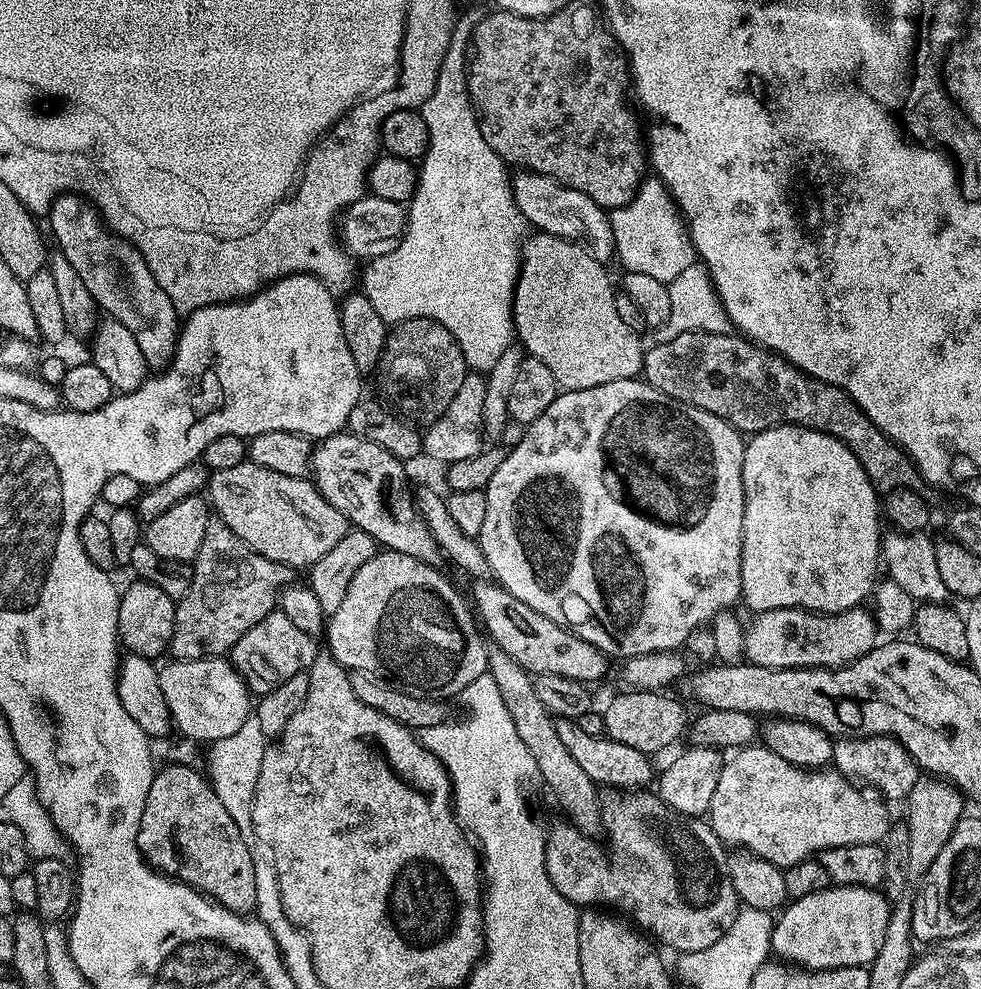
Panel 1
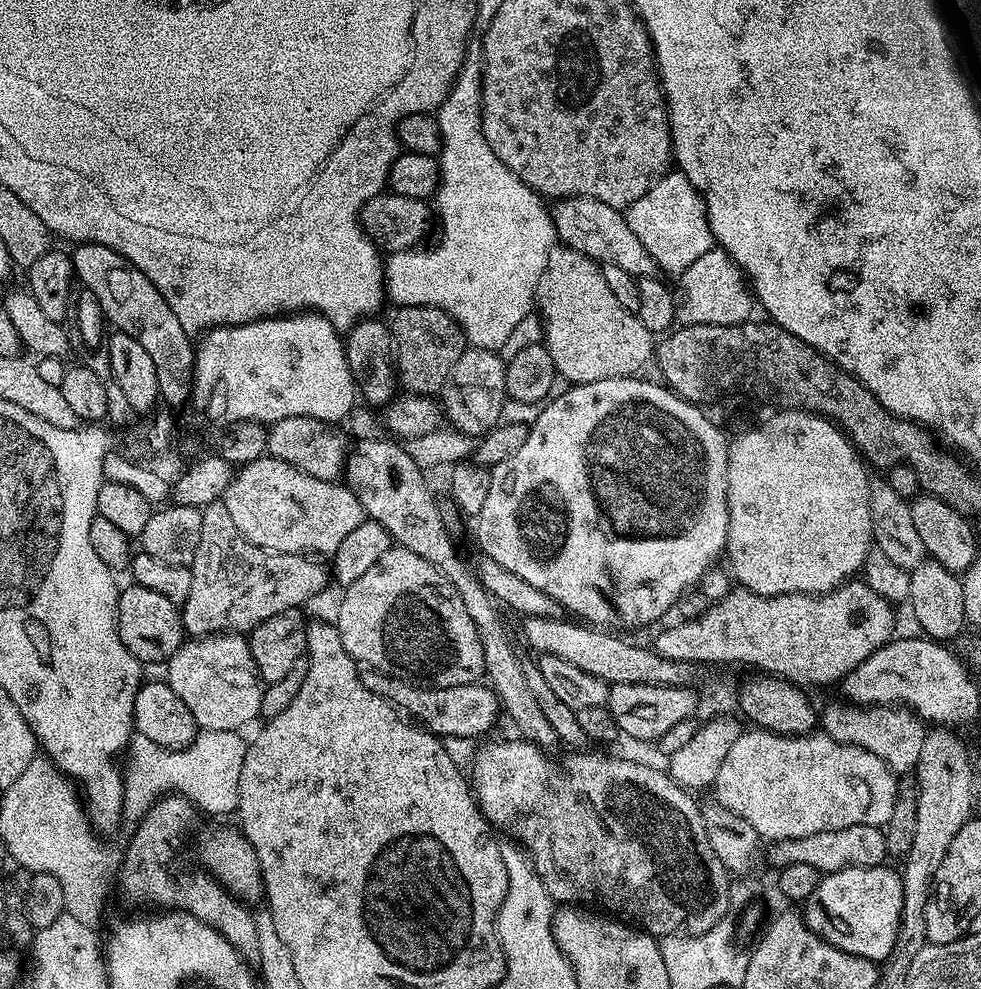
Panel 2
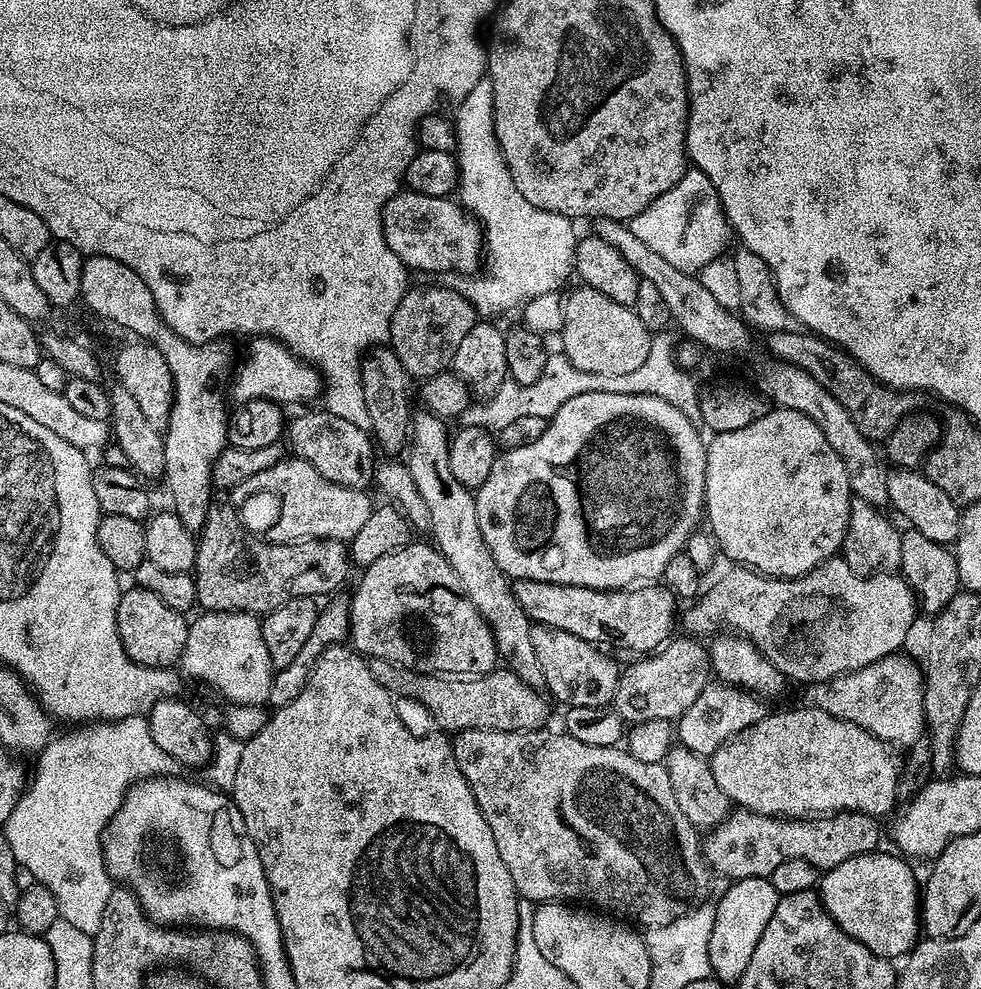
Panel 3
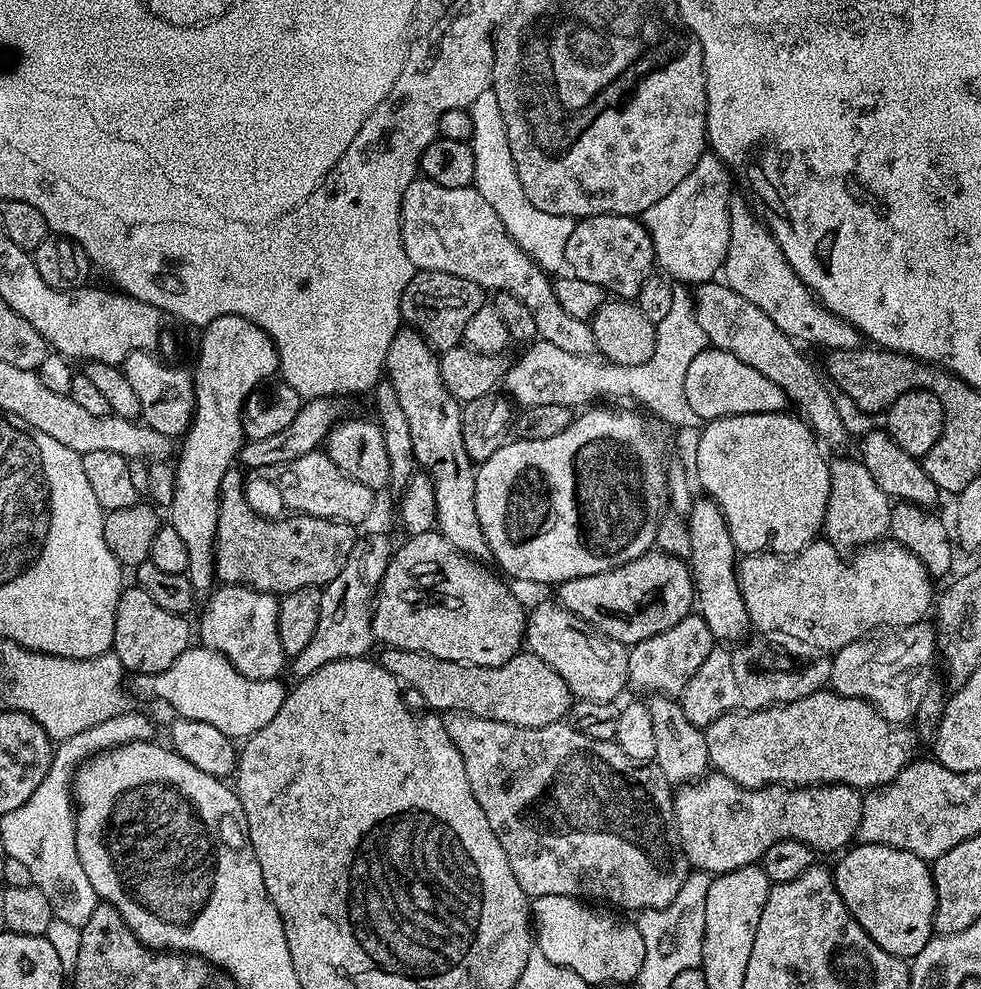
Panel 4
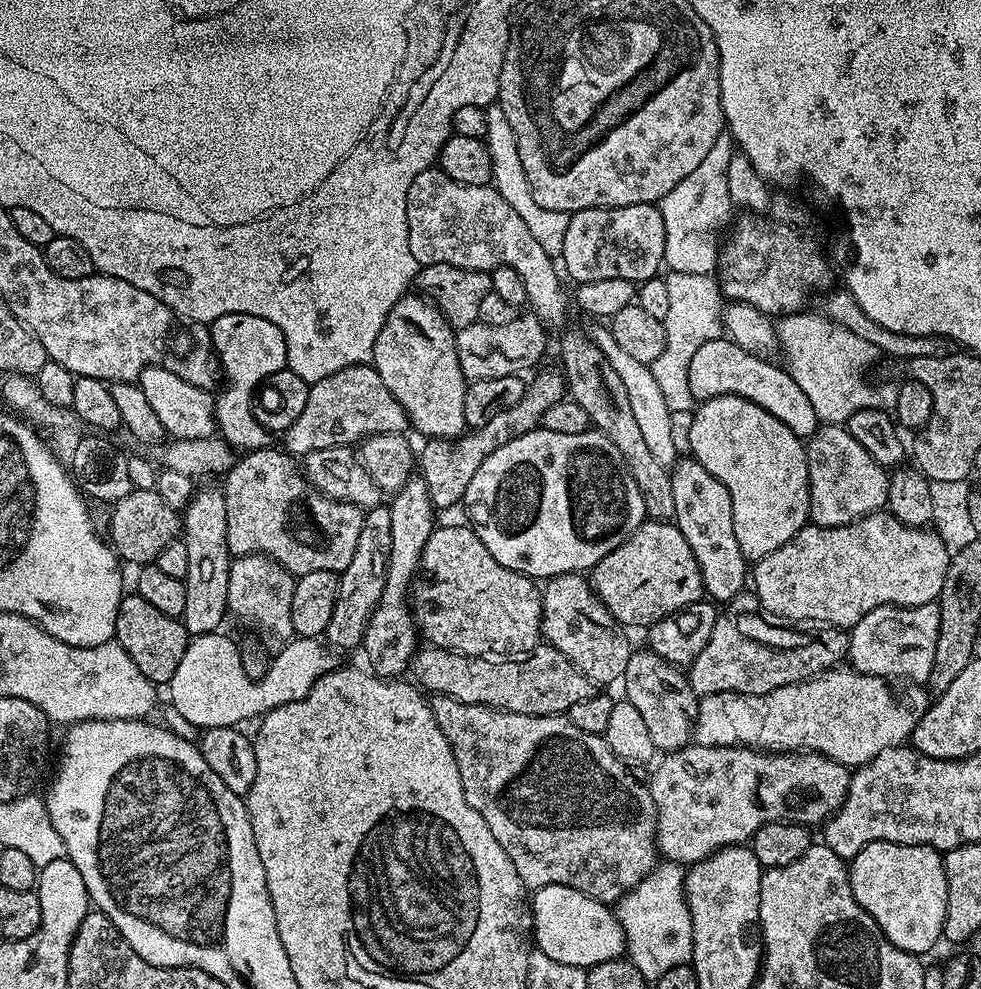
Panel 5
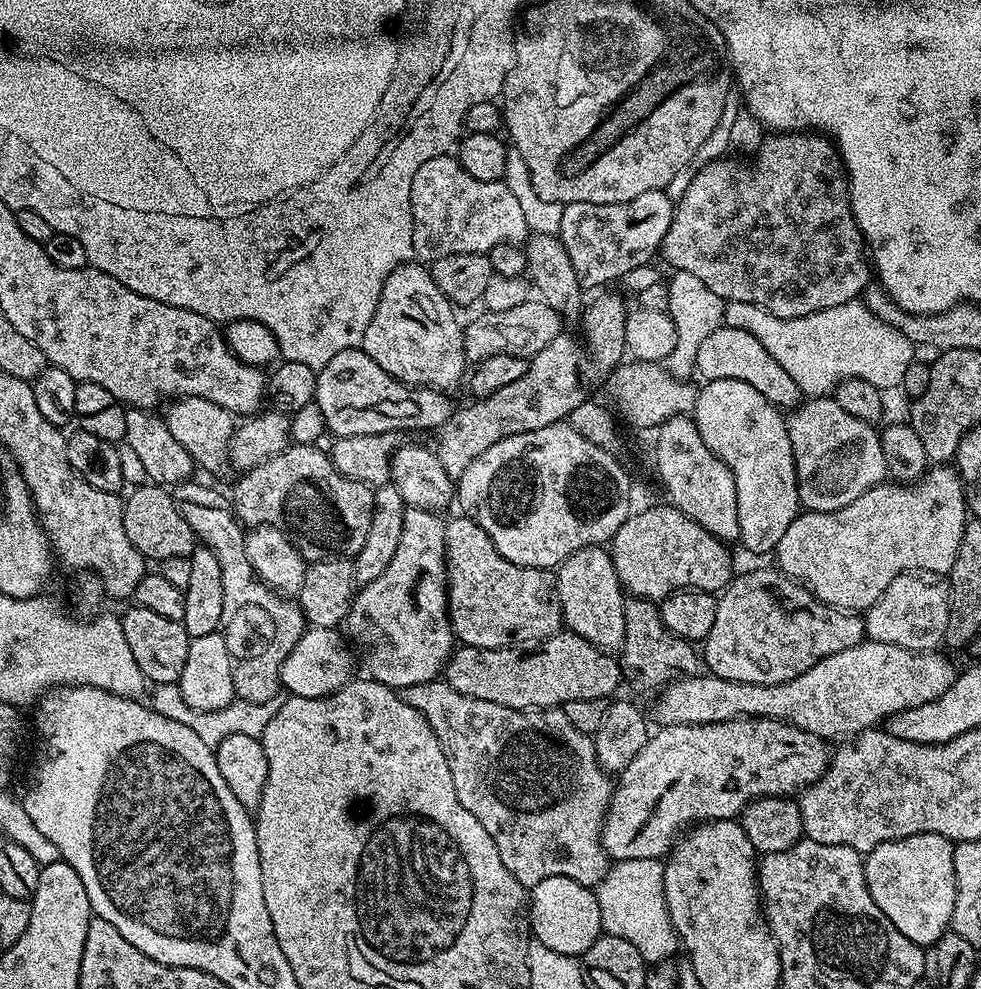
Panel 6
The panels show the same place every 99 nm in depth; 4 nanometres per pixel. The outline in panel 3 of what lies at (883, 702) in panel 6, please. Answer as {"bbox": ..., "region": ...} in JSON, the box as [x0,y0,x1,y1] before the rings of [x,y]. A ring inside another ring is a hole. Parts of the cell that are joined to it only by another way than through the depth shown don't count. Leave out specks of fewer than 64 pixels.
{"bbox":[710,706,902,818],"region":[[[819,706],[775,712],[763,716],[754,722],[754,726],[742,730],[738,735],[731,736],[710,757],[714,782],[722,786],[722,794],[726,794],[733,805],[746,812],[785,818],[808,818],[813,814],[834,812],[861,812],[884,818],[897,807],[896,787],[902,756],[896,753],[899,751],[893,745],[862,730],[862,726],[854,722],[834,718]]]}

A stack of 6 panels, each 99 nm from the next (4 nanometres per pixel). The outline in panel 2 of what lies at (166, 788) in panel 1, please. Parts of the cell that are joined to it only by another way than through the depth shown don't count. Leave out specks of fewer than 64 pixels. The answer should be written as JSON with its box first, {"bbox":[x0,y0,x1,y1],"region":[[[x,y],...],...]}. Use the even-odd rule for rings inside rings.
{"bbox":[120,794,258,954],"region":[[[169,794],[167,796],[161,796],[159,800],[157,800],[156,805],[149,810],[149,812],[141,818],[140,821],[135,825],[136,833],[133,834],[132,837],[128,840],[128,849],[124,852],[124,865],[120,868],[120,888],[125,892],[126,895],[129,896],[132,900],[137,900],[140,904],[160,904],[156,906],[163,906],[168,910],[179,910],[182,912],[190,913],[194,918],[198,918],[204,924],[209,924],[211,928],[214,930],[218,930],[221,934],[224,935],[228,939],[228,941],[237,948],[239,952],[242,954],[252,954],[255,953],[256,943],[258,942],[258,934],[256,933],[256,918],[251,908],[245,901],[241,900],[239,896],[233,896],[228,889],[221,886],[219,880],[216,879],[215,876],[212,875],[211,872],[207,870],[199,870],[200,872],[191,872],[188,868],[176,868],[176,859],[180,856],[180,851],[184,848],[184,839],[188,836],[188,831],[191,830],[192,827],[196,824],[196,815],[198,815],[198,809],[192,801],[188,800],[187,797],[179,795],[179,794]]]}

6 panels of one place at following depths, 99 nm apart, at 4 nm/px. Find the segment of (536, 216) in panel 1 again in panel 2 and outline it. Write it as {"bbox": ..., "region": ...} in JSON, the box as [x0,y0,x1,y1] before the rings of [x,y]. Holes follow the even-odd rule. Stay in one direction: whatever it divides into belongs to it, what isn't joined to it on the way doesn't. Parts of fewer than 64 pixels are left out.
{"bbox":[550,196,657,278],"region":[[[585,196],[560,198],[553,204],[556,205],[551,205],[550,213],[561,245],[573,248],[579,255],[588,256],[601,266],[618,266],[618,270],[626,270],[626,274],[637,278],[657,275],[655,260],[630,230],[621,209]]]}

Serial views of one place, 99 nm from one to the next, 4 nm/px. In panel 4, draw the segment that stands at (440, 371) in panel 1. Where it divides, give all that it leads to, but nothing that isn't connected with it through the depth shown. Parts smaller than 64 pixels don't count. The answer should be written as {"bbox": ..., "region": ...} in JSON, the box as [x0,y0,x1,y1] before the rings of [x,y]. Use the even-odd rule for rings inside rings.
{"bbox":[400,271,486,354],"region":[[[417,271],[416,275],[410,278],[406,290],[402,290],[400,318],[407,327],[419,332],[433,350],[442,354],[446,350],[457,347],[463,341],[466,322],[470,322],[470,318],[474,318],[474,314],[478,314],[478,310],[485,307],[484,296],[486,296],[485,289],[466,278],[458,278],[458,274]]]}

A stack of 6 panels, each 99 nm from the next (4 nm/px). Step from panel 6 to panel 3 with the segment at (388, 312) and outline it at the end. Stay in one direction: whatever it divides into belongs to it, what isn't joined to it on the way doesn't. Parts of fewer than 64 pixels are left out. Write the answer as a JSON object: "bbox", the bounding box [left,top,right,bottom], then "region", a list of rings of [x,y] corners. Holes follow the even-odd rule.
{"bbox":[406,410,546,689],"region":[[[420,410],[412,417],[410,429],[410,451],[406,463],[414,484],[418,486],[418,494],[422,494],[422,502],[426,502],[428,525],[432,532],[435,547],[450,562],[454,574],[458,574],[458,582],[462,582],[462,590],[474,602],[478,614],[490,626],[496,643],[496,655],[506,663],[507,671],[518,674],[522,682],[531,688],[546,689],[546,674],[542,674],[542,666],[538,666],[538,658],[534,654],[534,645],[530,638],[533,623],[526,610],[518,606],[518,598],[514,598],[512,580],[500,569],[494,554],[490,554],[490,546],[482,538],[482,530],[478,530],[478,510],[473,489],[467,488],[454,478],[454,470],[450,468],[449,425],[440,417],[427,410]]]}

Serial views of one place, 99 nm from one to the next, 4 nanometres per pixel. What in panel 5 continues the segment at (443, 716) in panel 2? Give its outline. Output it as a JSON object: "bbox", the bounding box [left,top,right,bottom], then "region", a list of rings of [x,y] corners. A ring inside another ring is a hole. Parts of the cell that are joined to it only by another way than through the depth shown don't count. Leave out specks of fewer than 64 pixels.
{"bbox":[410,642,594,716],"region":[[[547,642],[537,644],[536,649],[523,658],[467,656],[445,648],[424,646],[412,657],[410,676],[421,689],[437,696],[484,704],[488,708],[497,708],[499,712],[531,716],[566,714],[574,702],[582,702],[594,695],[592,681]]]}

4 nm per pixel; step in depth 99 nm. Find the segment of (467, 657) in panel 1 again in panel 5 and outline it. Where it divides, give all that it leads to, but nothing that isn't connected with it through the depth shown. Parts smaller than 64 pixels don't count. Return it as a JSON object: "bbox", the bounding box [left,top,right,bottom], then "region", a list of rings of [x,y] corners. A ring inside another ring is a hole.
{"bbox":[410,524,542,658],"region":[[[448,524],[433,528],[426,550],[422,550],[419,569],[410,585],[410,607],[419,635],[423,639],[425,636],[431,647],[467,656],[516,658],[533,652],[542,640],[542,592],[537,581],[499,564],[494,554],[482,546],[475,527],[467,527]]]}

